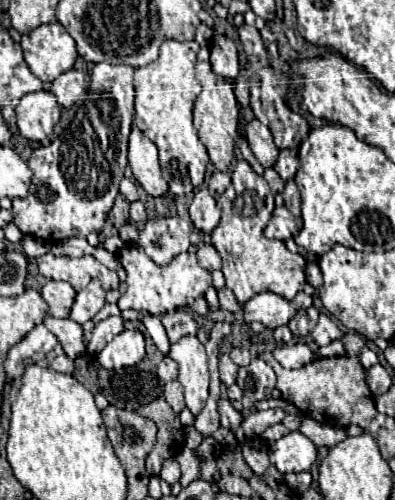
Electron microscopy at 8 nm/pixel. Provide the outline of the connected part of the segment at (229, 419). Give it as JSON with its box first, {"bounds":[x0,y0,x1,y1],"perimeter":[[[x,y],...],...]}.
{"bounds":[220,399,242,431],"perimeter":[[[220,399],[220,425],[226,429],[236,431],[238,425],[242,423],[242,415],[232,407],[232,403],[228,399]]]}

